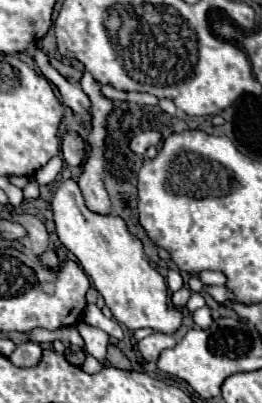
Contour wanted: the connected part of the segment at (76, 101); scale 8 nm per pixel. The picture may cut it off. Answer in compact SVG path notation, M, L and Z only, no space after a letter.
M35 46L35 62L37 62L39 70L43 72L43 76L45 76L47 80L51 80L51 82L59 88L65 104L67 104L75 114L85 114L85 112L89 112L91 102L89 102L87 94L85 94L79 86L67 82L67 80L47 62L47 54L43 54L43 50L39 50L39 46Z

